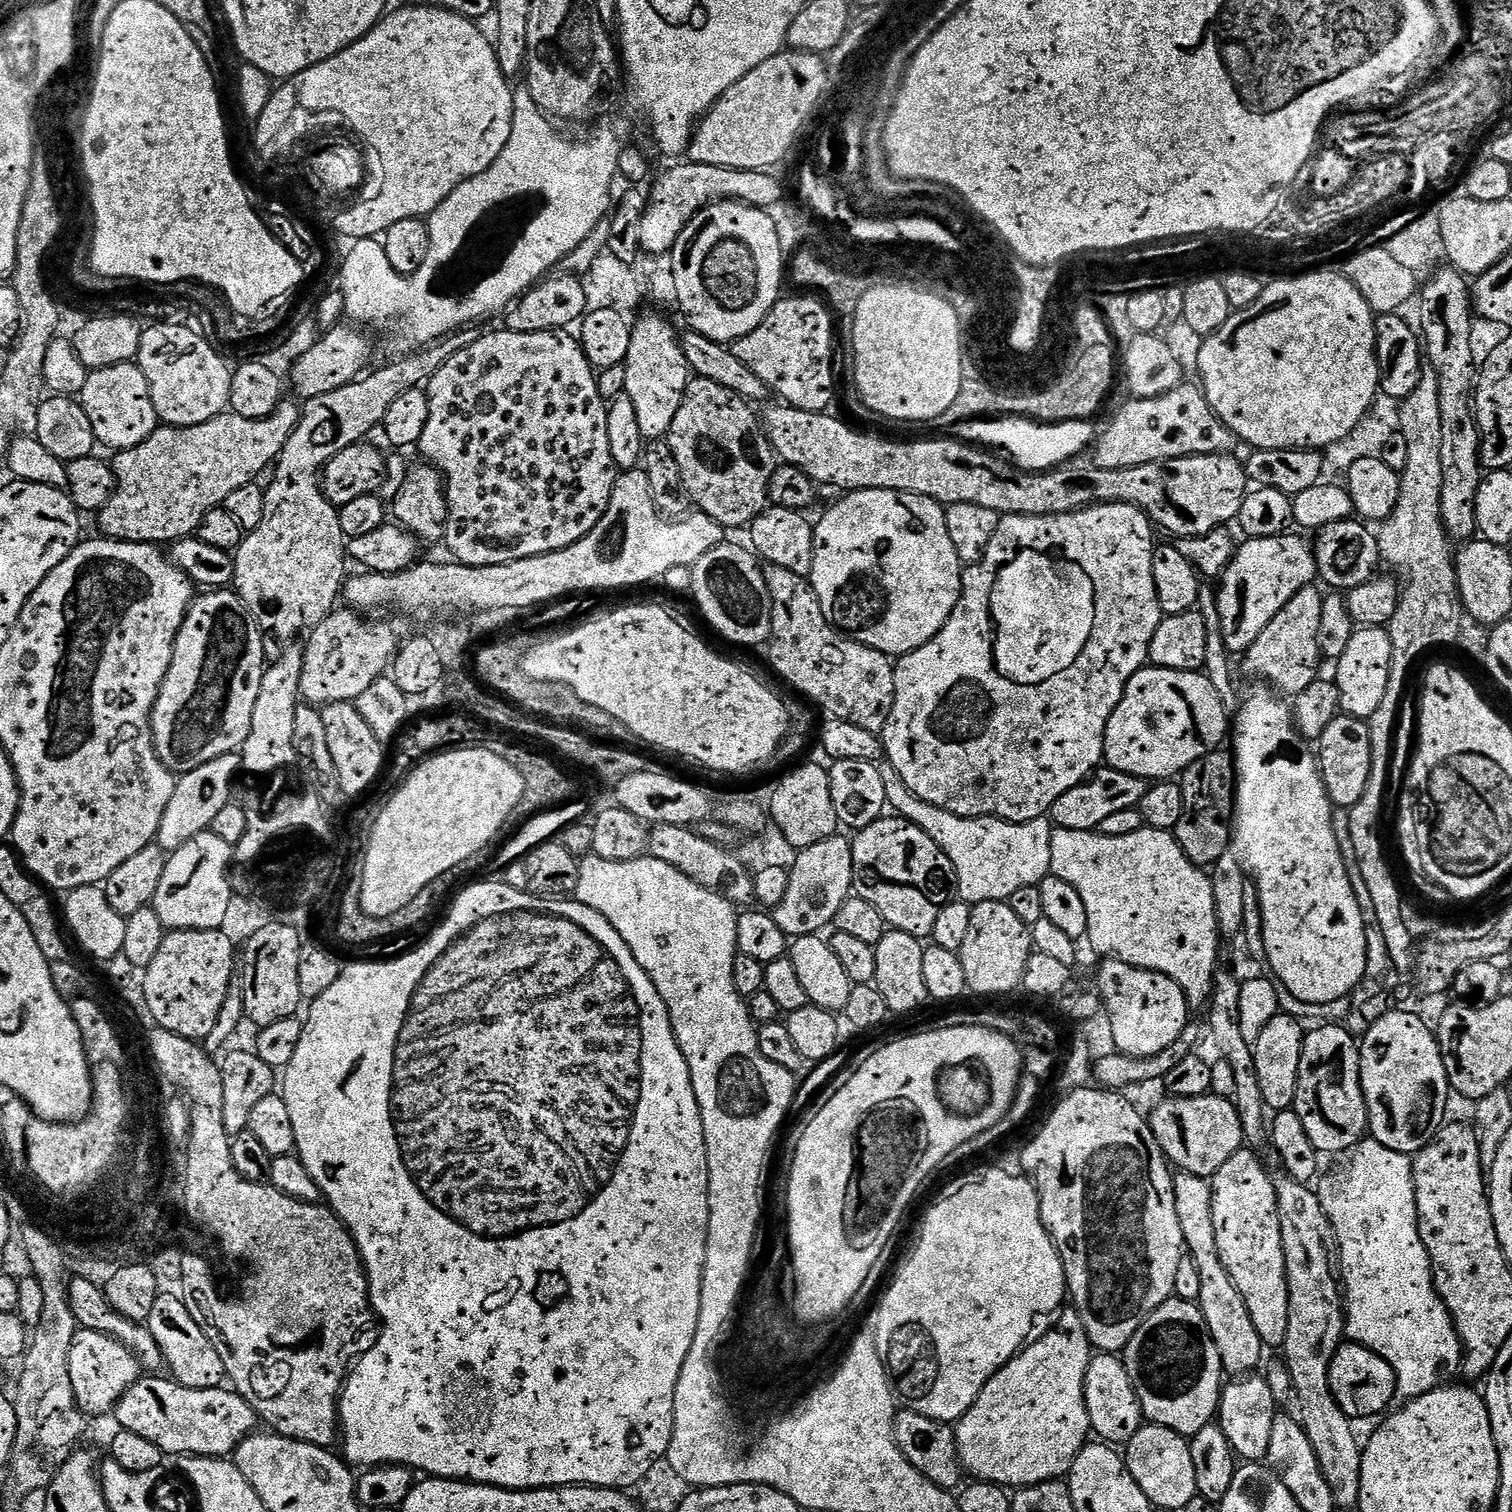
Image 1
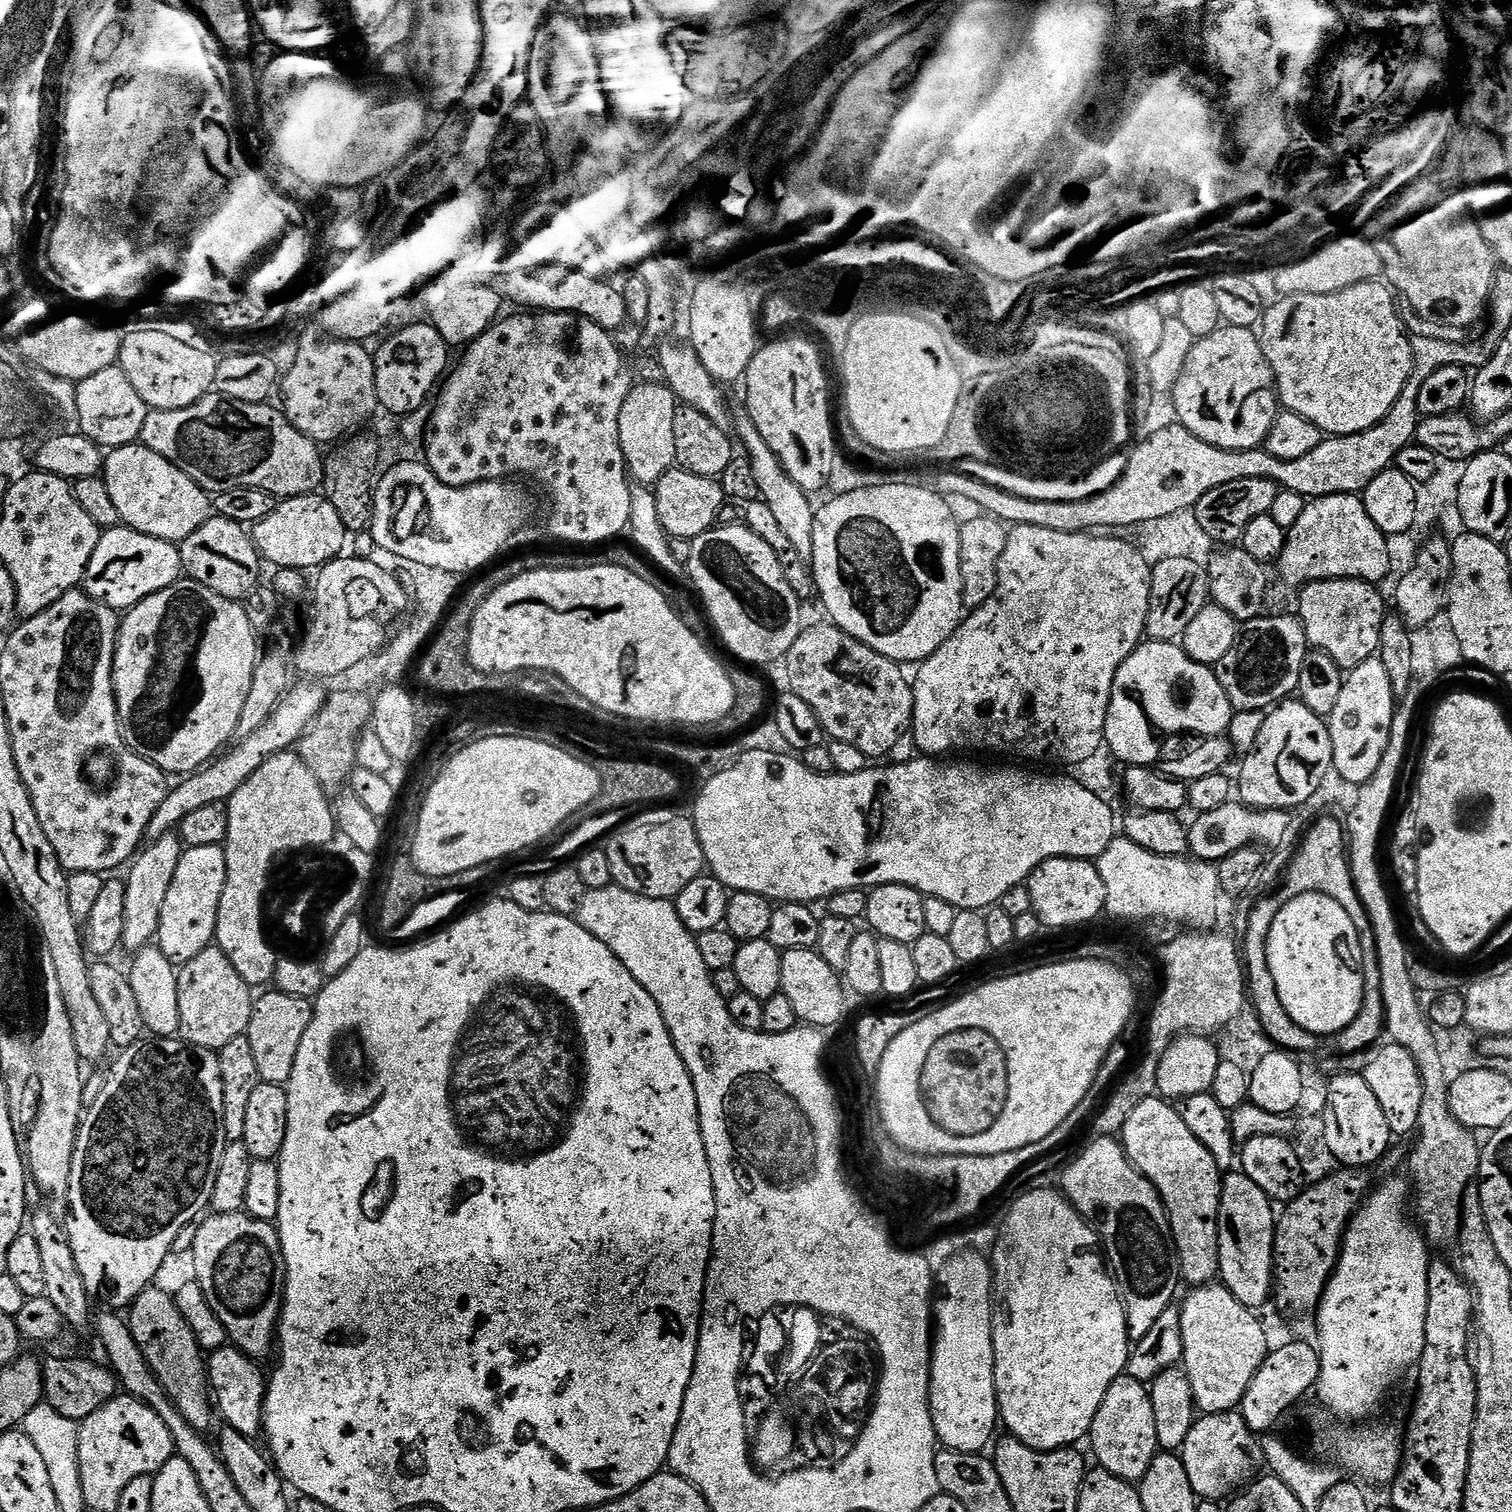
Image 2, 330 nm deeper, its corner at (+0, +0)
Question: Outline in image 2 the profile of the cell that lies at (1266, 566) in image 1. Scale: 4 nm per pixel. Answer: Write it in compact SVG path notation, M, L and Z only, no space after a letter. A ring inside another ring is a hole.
M1359 495L1318 496L1305 503L1302 518L1287 529L1278 561L1280 576L1293 590L1315 580L1365 580L1376 586L1392 572L1389 543L1389 537L1370 522Z

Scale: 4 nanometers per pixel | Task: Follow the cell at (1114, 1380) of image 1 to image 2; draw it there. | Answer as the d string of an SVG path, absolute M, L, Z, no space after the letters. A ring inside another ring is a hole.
M1127 1374L1120 1376L1106 1390L1102 1406L1092 1423L1092 1452L1101 1469L1129 1482L1138 1482L1146 1474L1150 1462L1158 1455L1154 1412L1149 1389Z

